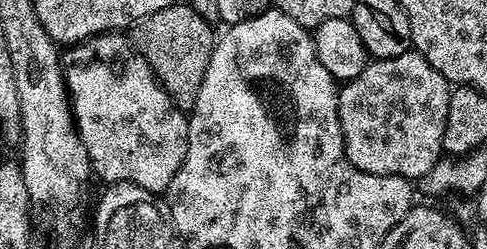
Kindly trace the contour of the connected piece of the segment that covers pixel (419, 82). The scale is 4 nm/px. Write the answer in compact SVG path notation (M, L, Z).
M418 52L368 61L361 76L353 76L353 80L339 86L339 123L348 160L361 172L396 174L408 180L426 178L445 154L443 137L452 89L452 83Z

